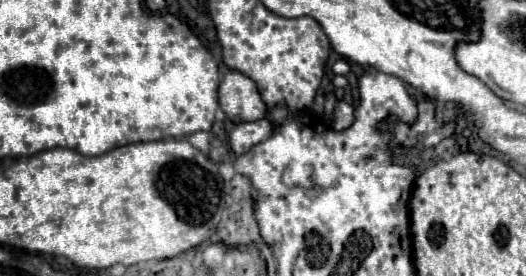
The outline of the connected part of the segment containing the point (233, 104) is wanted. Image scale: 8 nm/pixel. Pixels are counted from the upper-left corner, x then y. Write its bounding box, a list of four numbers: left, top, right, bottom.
[218,70,266,124]

